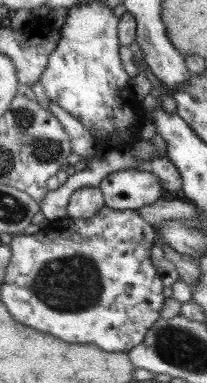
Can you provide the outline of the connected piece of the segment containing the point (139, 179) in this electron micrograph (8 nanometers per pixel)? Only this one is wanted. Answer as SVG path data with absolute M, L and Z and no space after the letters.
M121 170L108 174L97 186L103 194L106 207L114 210L136 210L151 205L167 196L160 178L142 170Z

